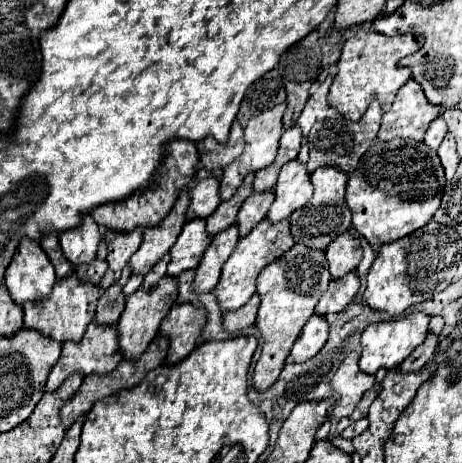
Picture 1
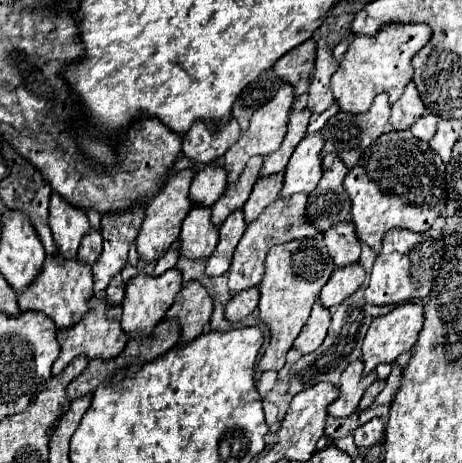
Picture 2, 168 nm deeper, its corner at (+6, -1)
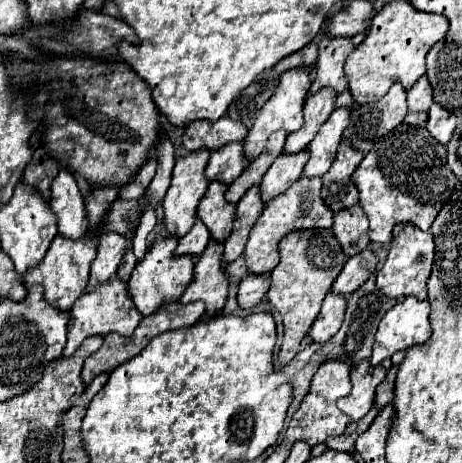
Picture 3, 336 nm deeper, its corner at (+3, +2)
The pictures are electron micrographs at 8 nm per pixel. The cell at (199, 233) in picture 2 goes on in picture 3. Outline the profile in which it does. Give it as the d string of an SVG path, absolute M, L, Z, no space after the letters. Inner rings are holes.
M212 181L198 205L198 219L204 221L204 225L212 231L212 239L218 243L222 243L230 235L236 219L236 203L226 201L226 191L228 185L224 185L222 181Z

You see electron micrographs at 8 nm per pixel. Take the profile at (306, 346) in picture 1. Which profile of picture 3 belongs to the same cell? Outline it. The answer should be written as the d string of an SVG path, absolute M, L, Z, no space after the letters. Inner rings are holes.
M328 293L322 303L320 315L310 327L310 333L308 333L310 339L314 343L326 343L332 335L336 335L344 321L344 311L346 311L346 297Z

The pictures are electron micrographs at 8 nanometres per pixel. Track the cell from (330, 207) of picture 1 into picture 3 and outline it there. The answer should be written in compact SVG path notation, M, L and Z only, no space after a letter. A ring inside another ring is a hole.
M342 141L332 167L322 177L322 197L334 213L358 203L358 189L352 183L352 173L362 159L364 153L358 153L356 149L352 149L352 145L348 145L348 141Z

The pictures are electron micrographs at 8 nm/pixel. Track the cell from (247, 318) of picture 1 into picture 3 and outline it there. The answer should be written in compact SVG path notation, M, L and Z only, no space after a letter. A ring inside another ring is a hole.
M244 275L238 287L238 305L242 309L254 309L270 287L270 275Z

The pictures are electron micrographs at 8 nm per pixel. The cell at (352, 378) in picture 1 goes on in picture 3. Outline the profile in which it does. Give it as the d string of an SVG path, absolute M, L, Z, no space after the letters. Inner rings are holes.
M370 361L358 363L352 373L352 393L348 397L342 397L336 405L342 413L346 413L352 421L362 419L372 407L374 407L374 397L376 397L376 387L384 381L386 371L378 365L372 367Z

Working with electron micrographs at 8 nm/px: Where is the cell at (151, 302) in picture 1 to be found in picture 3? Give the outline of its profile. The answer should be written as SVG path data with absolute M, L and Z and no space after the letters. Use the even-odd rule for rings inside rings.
M156 235L156 239L152 241L148 253L144 255L142 261L136 263L128 287L130 287L130 295L132 301L136 303L136 309L142 315L152 315L154 309L158 309L160 305L180 299L182 293L186 291L192 275L194 275L194 263L196 257L188 257L188 255L176 255L176 245L178 239L174 235Z

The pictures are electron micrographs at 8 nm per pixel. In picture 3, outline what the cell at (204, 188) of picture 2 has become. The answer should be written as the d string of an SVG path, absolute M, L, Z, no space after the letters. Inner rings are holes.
M244 141L224 145L224 149L212 151L210 163L206 167L206 177L210 181L222 181L230 185L244 169L248 161L244 157Z

